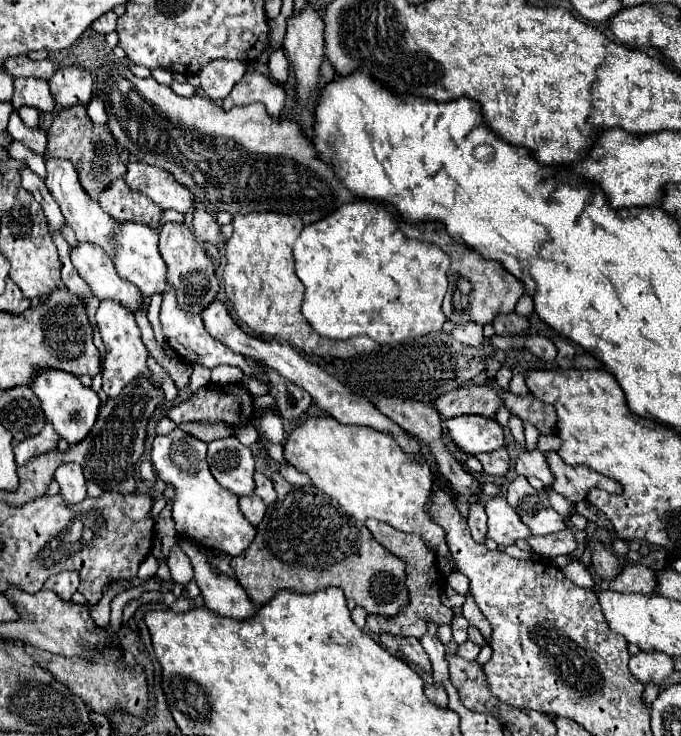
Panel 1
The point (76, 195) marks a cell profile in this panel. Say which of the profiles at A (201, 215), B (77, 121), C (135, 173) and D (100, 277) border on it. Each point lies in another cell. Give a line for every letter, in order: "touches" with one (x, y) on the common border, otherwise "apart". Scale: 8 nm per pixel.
A: apart
B: touches (87, 192)
C: apart
D: touches (98, 245)

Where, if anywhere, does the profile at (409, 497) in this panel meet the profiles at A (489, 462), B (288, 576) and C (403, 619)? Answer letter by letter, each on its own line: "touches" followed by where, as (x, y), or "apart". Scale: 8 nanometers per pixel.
A: apart
B: touches (337, 502)
C: touches (404, 532)

